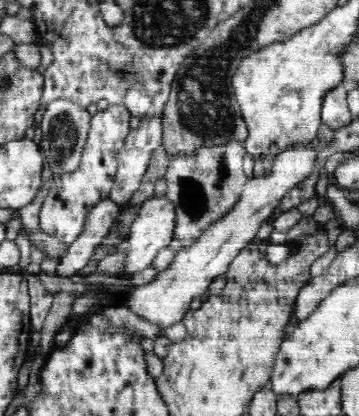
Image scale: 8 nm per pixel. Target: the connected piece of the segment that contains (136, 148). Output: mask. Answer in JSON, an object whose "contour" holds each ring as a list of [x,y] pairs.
{"contour":[[[161,116],[142,118],[137,128],[131,129],[119,152],[117,173],[109,198],[122,207],[140,189],[150,158],[161,145],[163,135]]]}

